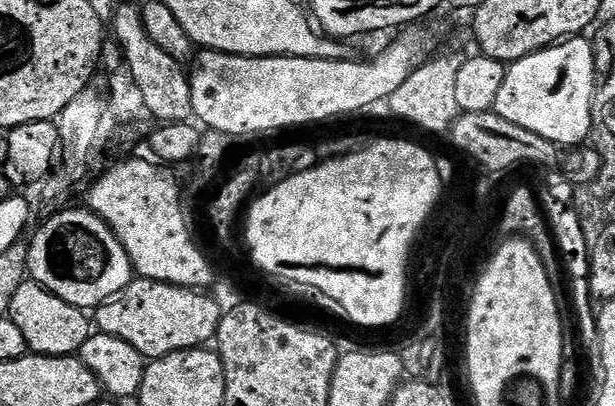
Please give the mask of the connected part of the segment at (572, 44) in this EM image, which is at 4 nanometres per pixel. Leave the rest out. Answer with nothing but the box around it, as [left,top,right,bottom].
[492,35,597,145]

